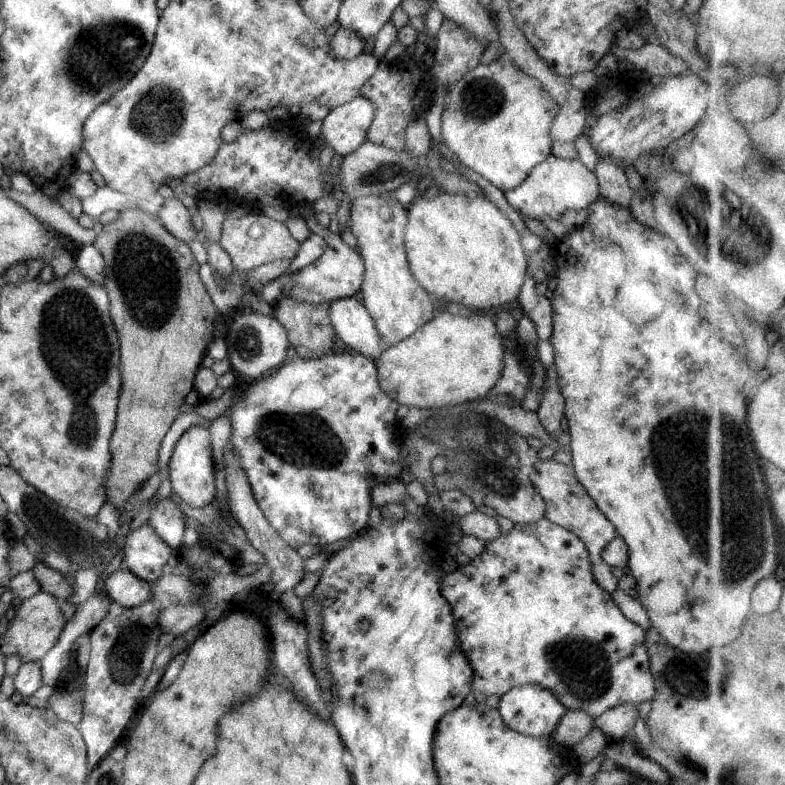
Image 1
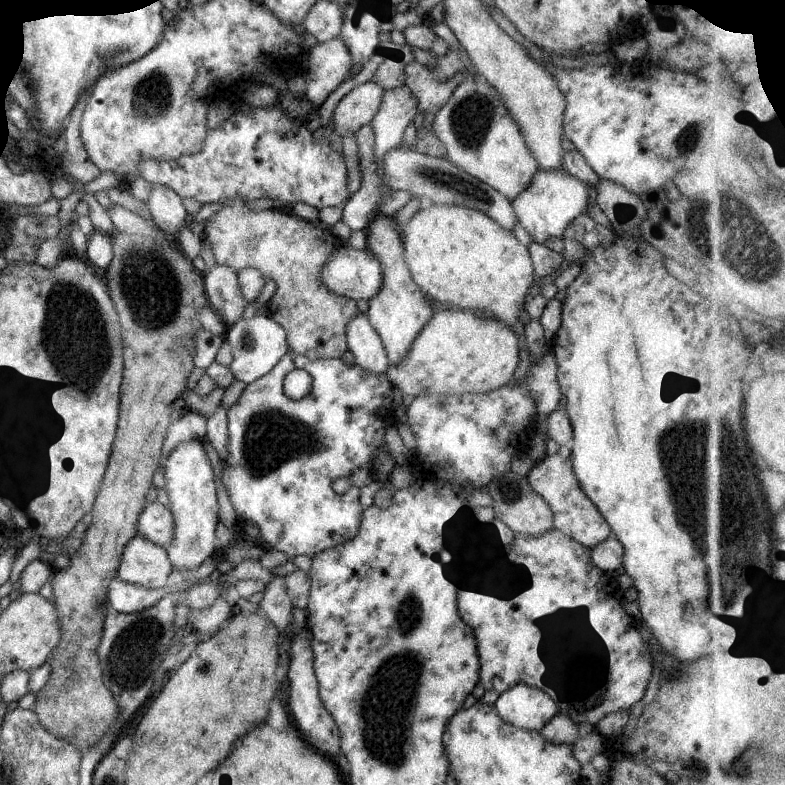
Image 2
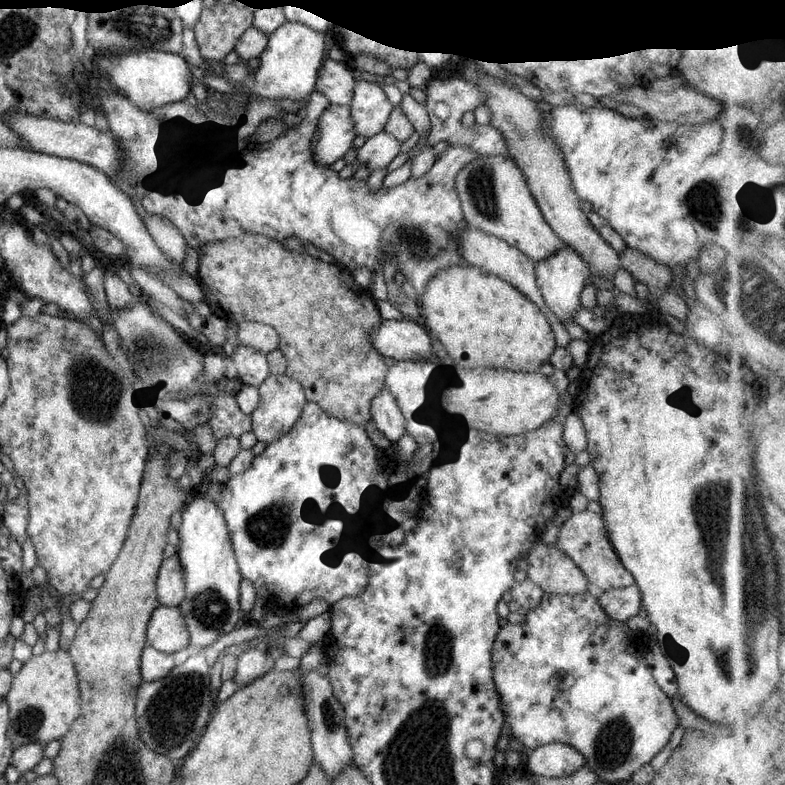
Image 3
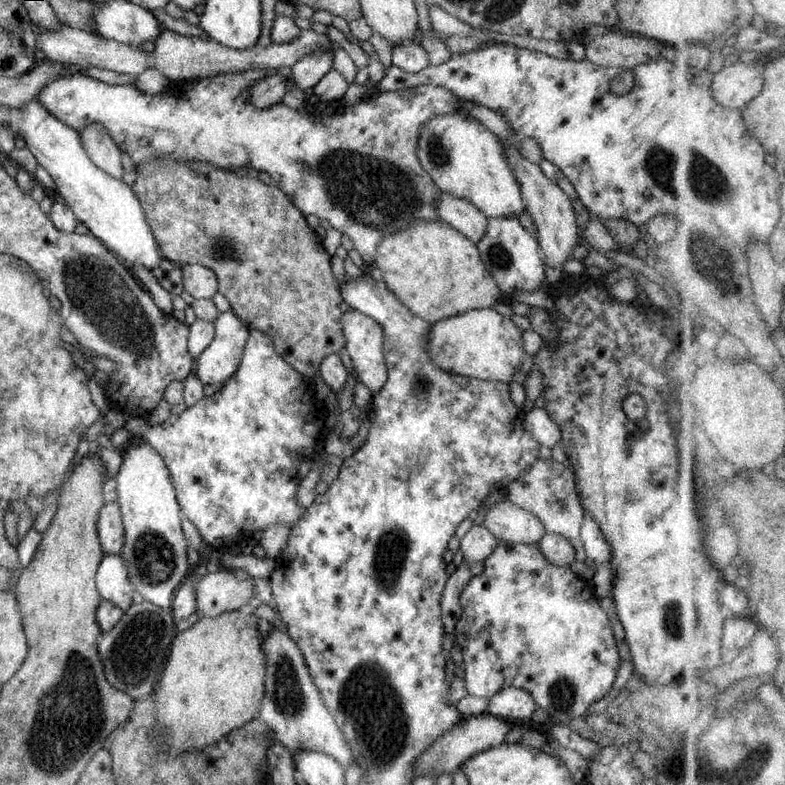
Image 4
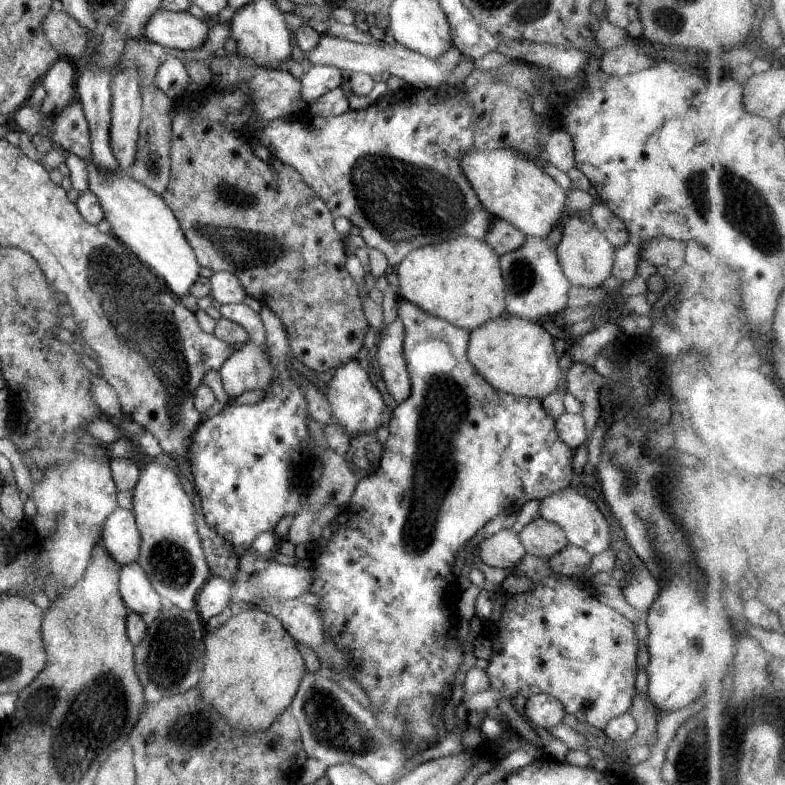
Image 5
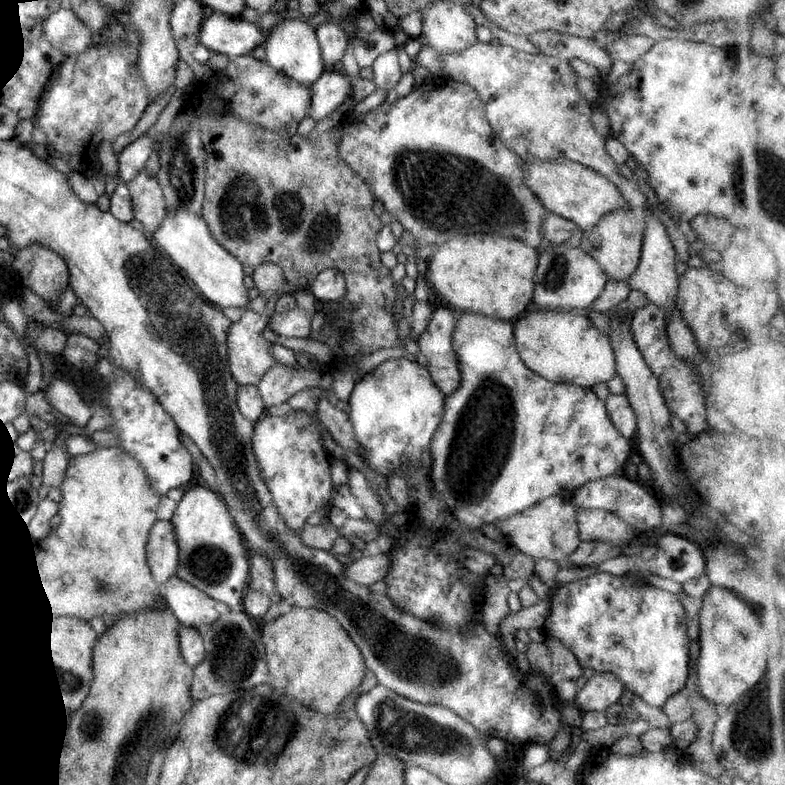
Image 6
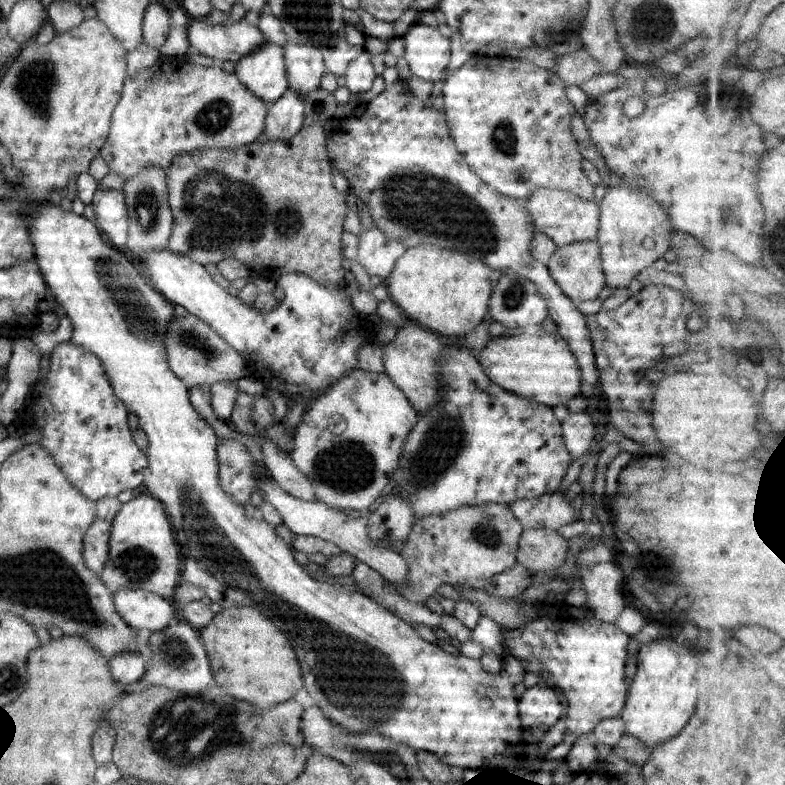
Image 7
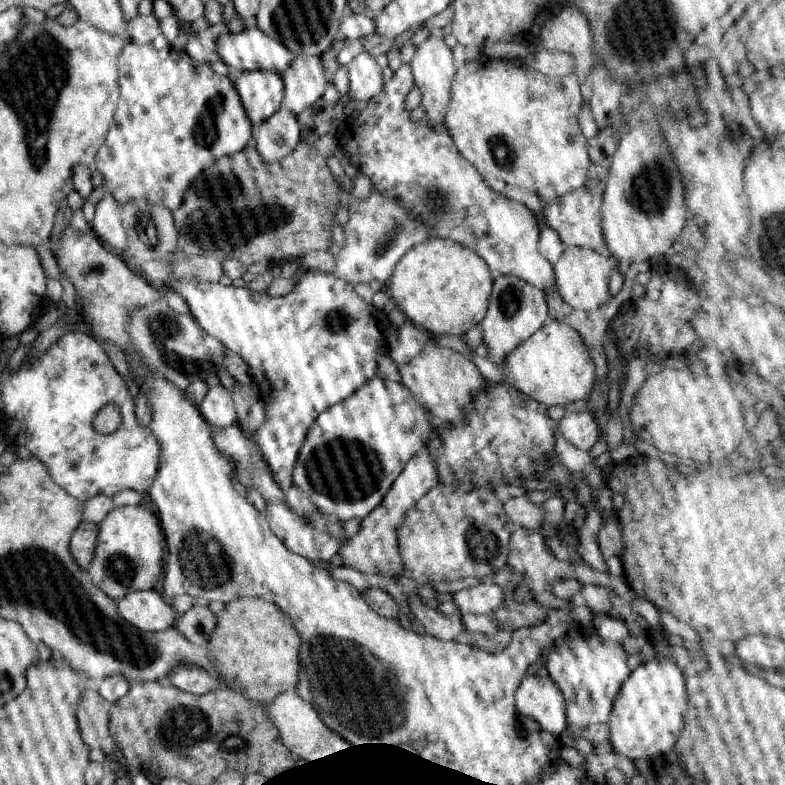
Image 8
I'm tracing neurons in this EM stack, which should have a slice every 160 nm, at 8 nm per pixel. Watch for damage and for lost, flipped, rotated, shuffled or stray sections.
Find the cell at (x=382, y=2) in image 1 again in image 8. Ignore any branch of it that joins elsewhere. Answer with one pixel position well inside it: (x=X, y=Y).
(x=280, y=134)

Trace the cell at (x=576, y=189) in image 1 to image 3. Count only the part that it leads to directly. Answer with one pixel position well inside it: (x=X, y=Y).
(x=561, y=277)

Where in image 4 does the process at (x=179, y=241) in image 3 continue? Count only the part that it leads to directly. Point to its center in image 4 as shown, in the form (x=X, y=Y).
(x=103, y=151)

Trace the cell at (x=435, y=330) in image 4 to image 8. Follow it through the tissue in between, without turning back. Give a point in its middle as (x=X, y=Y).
(x=553, y=366)

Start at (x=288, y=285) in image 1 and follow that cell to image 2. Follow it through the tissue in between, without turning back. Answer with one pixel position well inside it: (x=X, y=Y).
(x=351, y=273)

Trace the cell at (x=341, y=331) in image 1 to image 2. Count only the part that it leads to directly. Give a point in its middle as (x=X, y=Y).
(x=367, y=350)

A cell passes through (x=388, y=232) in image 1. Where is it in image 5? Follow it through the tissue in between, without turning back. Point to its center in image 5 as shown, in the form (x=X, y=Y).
(x=390, y=347)

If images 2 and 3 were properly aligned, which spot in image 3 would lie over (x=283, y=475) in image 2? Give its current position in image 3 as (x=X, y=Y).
(x=305, y=530)

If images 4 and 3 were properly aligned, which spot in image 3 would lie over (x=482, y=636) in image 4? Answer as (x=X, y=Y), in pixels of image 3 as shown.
(x=532, y=694)

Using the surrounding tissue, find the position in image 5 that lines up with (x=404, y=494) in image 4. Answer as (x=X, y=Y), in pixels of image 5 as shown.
(x=431, y=499)

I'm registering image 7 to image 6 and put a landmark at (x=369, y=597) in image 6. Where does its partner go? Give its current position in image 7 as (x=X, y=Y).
(x=314, y=603)

